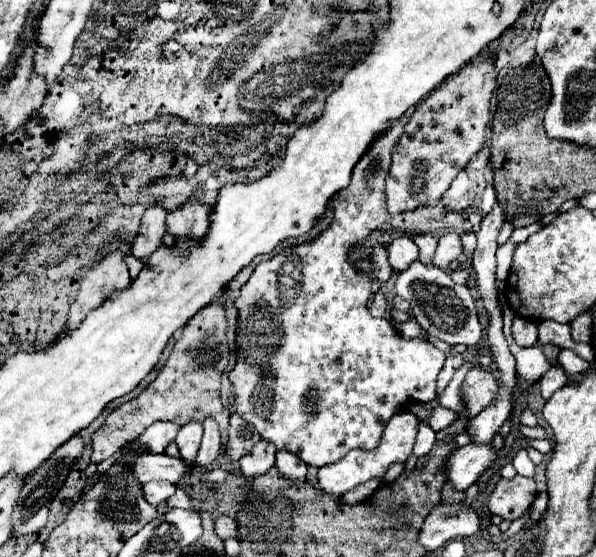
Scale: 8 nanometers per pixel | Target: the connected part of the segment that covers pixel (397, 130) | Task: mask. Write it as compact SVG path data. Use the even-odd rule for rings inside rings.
M409 108L407 114L403 114L403 118L393 120L391 126L387 128L387 132L379 134L373 140L371 148L367 148L367 152L355 164L353 174L351 174L349 188L339 190L333 196L333 220L331 220L329 228L323 230L317 238L313 238L309 242L301 242L301 244L295 244L295 246L285 246L273 258L259 262L257 268L253 270L249 282L241 286L239 296L235 298L237 322L239 322L237 324L237 338L235 338L235 342L237 342L237 362L235 362L235 368L229 372L229 380L231 380L233 390L235 390L235 402L233 402L235 412L239 416L243 416L243 420L247 420L251 426L255 426L255 430L261 434L263 440L275 444L277 450L279 448L287 448L287 452L297 454L307 466L323 468L323 466L329 466L329 464L335 464L337 460L341 460L349 450L355 450L355 448L363 448L363 450L377 448L379 446L379 440L383 436L383 428L387 426L387 420L393 414L397 414L399 408L405 408L407 404L413 404L413 402L431 402L437 396L437 392L435 392L435 380L437 380L437 374L443 368L445 354L441 350L437 350L427 340L407 340L407 338L403 338L391 326L389 320L373 318L371 312L369 312L369 308L367 308L367 300L371 298L371 282L369 282L369 278L359 276L357 270L353 268L351 260L349 260L349 254L359 244L363 244L373 230L381 230L381 228L387 226L389 212L387 212L387 206L385 206L387 200L385 200L385 192L383 192L383 182L385 182L385 176L389 172L389 166L391 166L391 156L393 156L395 144L399 144L399 140L403 136L403 126L407 126L407 120L411 118L411 114L413 114L413 108Z

